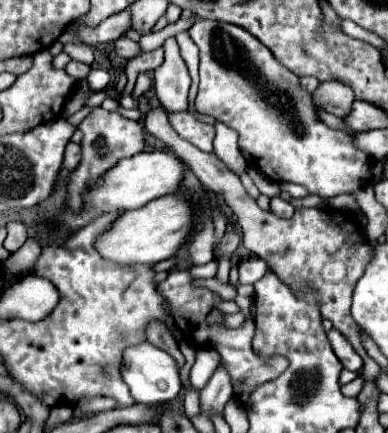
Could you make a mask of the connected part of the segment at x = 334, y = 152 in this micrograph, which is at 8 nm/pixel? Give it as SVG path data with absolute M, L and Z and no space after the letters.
M196 20L188 30L194 44L200 48L200 88L196 110L214 116L218 122L238 132L238 144L252 156L256 166L274 182L294 182L306 186L312 194L332 198L362 188L372 180L372 160L354 146L354 138L342 130L326 126L312 102L312 94L300 86L300 78L282 66L274 54L250 32L226 22Z

